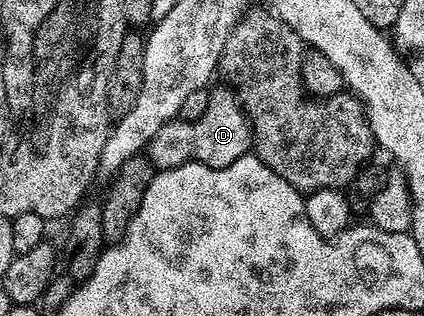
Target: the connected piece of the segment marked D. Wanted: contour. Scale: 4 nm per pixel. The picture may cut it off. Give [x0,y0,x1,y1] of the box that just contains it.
[146,85,252,171]

